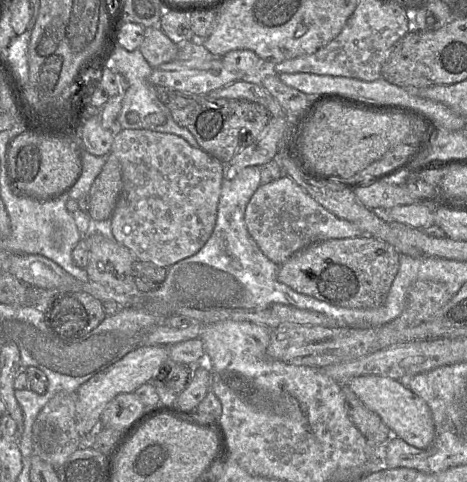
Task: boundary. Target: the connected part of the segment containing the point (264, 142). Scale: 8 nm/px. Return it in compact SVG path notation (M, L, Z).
M272 117L261 135L224 164L224 179L231 180L244 168L261 166L277 158L278 144L287 131L286 117Z

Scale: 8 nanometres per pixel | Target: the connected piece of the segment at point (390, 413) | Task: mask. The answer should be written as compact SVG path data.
M365 375L355 377L346 384L369 410L381 418L393 436L419 449L431 445L435 437L431 410L423 399L399 381L378 375Z

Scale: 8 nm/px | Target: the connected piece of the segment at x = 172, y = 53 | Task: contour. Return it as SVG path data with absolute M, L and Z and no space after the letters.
M145 28L144 39L138 50L152 68L176 60L179 46L160 28Z

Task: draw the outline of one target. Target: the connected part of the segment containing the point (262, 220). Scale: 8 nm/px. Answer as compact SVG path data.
M287 175L271 183L260 184L246 206L244 220L261 252L276 265L283 264L311 244L363 235L356 225L326 210Z

